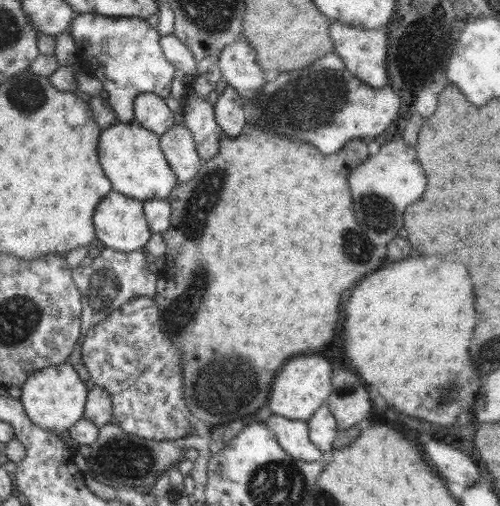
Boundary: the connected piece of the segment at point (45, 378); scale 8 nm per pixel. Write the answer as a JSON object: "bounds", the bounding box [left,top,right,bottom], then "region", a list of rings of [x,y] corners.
{"bounds":[20,362,88,435],"region":[[[68,362],[33,372],[20,387],[20,402],[30,421],[41,429],[60,435],[83,418],[88,391],[77,370]]]}

